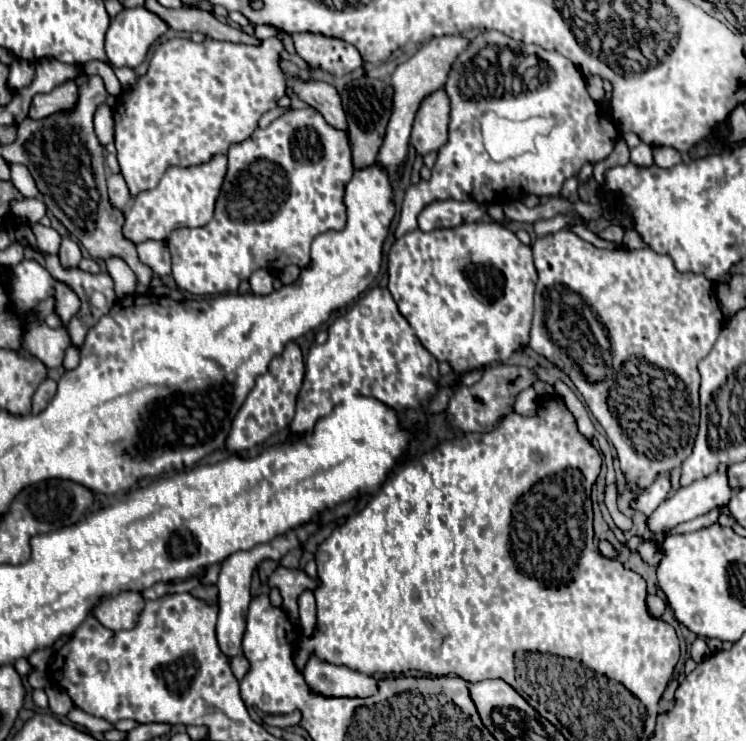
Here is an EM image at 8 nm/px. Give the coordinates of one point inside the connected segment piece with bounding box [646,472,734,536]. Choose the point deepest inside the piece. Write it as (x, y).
(685, 504)

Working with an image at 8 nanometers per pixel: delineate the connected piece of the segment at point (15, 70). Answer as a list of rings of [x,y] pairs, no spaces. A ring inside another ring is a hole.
[[[14,60],[14,66],[10,68],[8,86],[14,90],[20,90],[24,86],[30,86],[34,80],[34,64],[28,60]]]

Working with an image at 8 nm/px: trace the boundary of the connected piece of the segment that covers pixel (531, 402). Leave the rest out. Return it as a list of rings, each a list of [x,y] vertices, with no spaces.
[[[533,387],[522,391],[516,402],[514,402],[514,411],[524,416],[535,415],[538,409],[538,396]]]

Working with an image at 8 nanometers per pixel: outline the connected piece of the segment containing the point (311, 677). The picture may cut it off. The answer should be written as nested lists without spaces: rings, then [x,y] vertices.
[[[310,658],[304,668],[304,680],[310,692],[330,698],[366,698],[378,692],[378,680],[354,672],[346,666],[334,666],[318,658]]]

